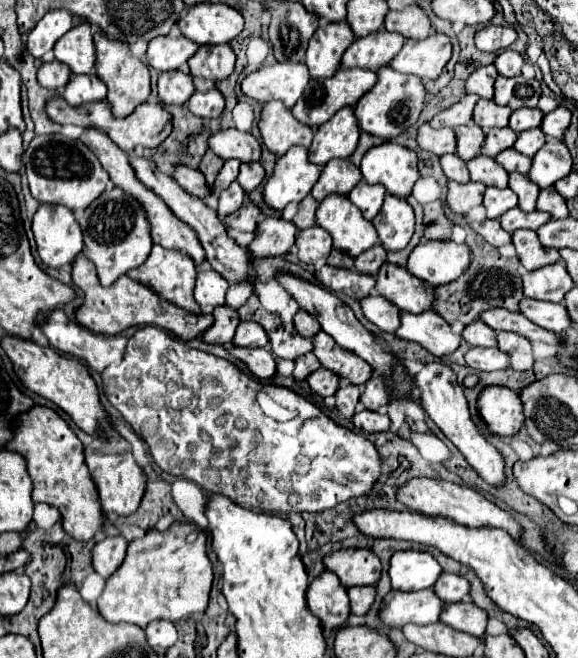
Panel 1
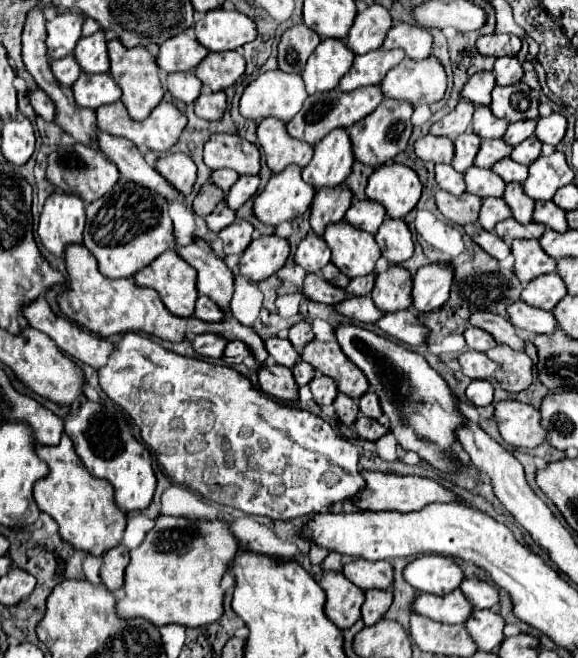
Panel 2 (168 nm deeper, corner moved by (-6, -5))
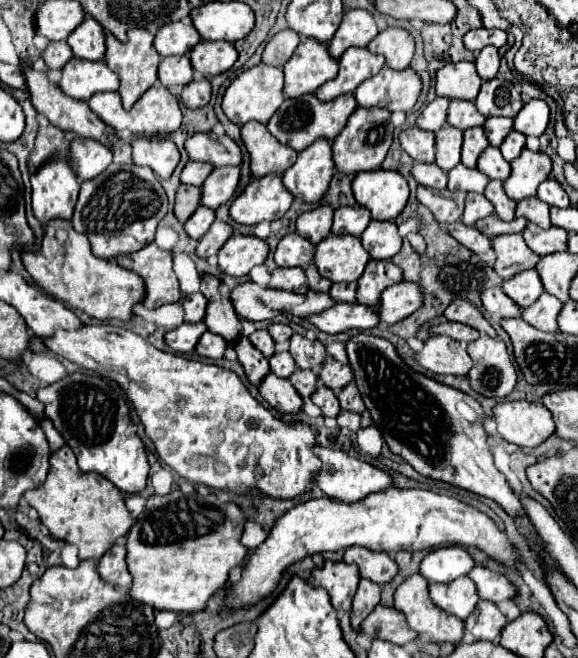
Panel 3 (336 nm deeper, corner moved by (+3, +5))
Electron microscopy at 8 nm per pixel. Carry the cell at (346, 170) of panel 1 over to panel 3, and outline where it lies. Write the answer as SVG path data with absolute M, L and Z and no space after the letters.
M322 203L312 211L302 213L296 221L296 229L302 237L306 237L310 243L316 245L326 237L326 233L330 233L332 217L334 217L334 207L330 207L330 203Z

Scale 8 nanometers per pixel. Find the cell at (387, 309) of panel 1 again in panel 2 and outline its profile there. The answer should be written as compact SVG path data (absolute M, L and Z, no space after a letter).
M347 297L345 301L335 305L335 311L361 323L375 323L379 315L383 315L375 305L371 297Z

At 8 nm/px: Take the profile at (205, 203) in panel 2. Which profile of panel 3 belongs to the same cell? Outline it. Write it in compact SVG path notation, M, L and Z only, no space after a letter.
M180 185L178 193L176 193L176 205L174 205L174 213L176 217L184 223L186 219L190 219L190 215L200 207L200 199L202 199L202 189L196 185Z

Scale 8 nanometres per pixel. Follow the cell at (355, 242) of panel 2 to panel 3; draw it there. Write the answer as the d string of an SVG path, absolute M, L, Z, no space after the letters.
M330 233L316 245L314 263L318 265L318 271L322 277L334 281L334 283L350 283L360 279L364 273L364 267L370 259L370 253L362 249L362 243L358 237L338 237Z

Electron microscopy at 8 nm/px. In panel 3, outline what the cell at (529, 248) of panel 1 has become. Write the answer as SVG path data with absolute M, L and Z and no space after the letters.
M522 233L496 237L492 241L492 247L498 257L494 269L502 279L510 279L526 269L534 269L536 263L540 261L538 255L528 249Z

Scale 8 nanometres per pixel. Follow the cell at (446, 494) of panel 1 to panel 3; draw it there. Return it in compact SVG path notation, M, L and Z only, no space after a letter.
M316 447L316 453L324 463L328 463L328 469L326 471L322 469L320 475L316 477L316 485L332 499L340 499L344 503L356 503L356 501L362 501L364 497L368 497L372 493L380 493L380 491L392 487L392 483L394 483L390 473L374 467L372 463L348 457L348 453L344 453L344 451Z

